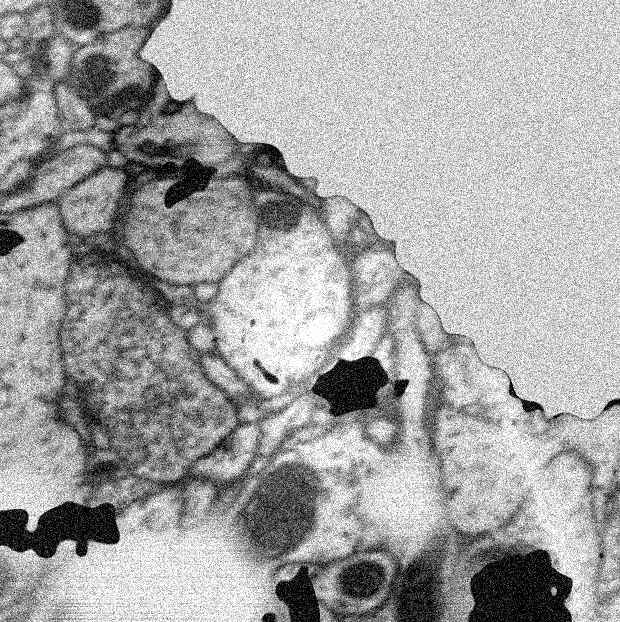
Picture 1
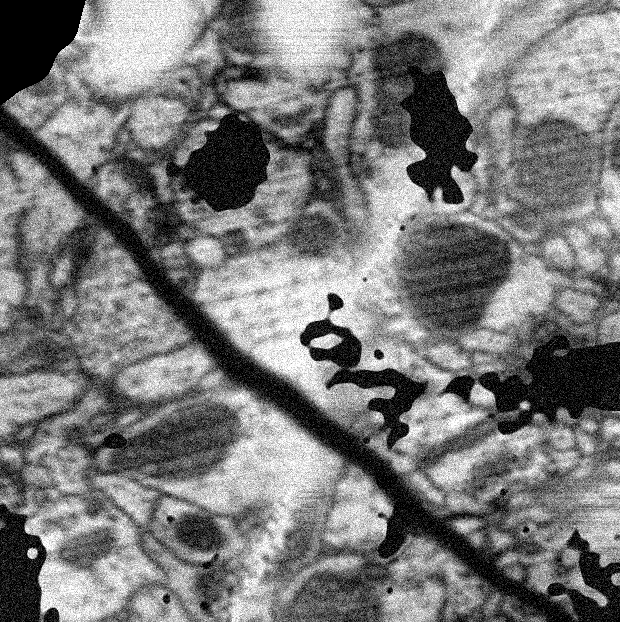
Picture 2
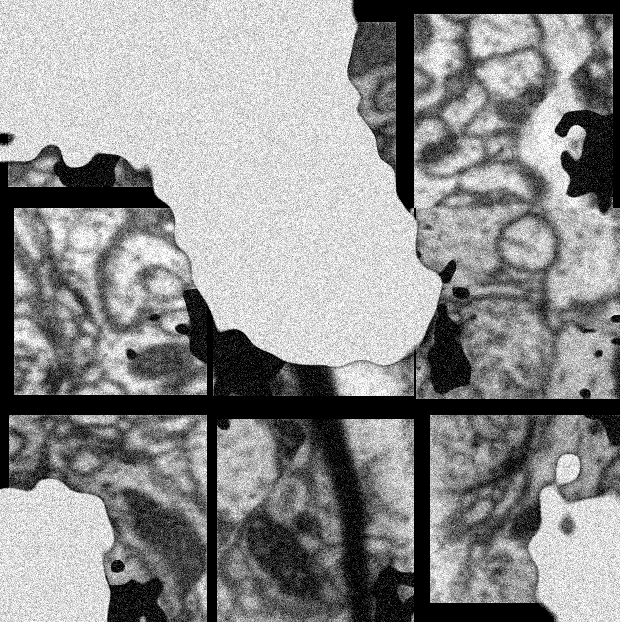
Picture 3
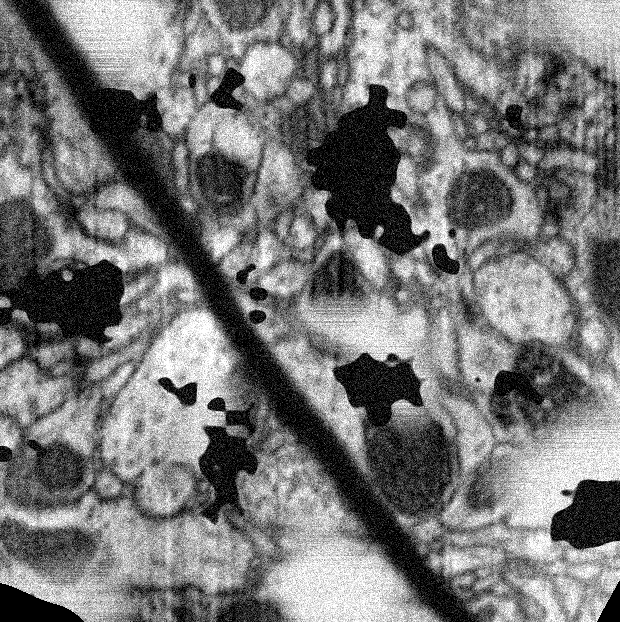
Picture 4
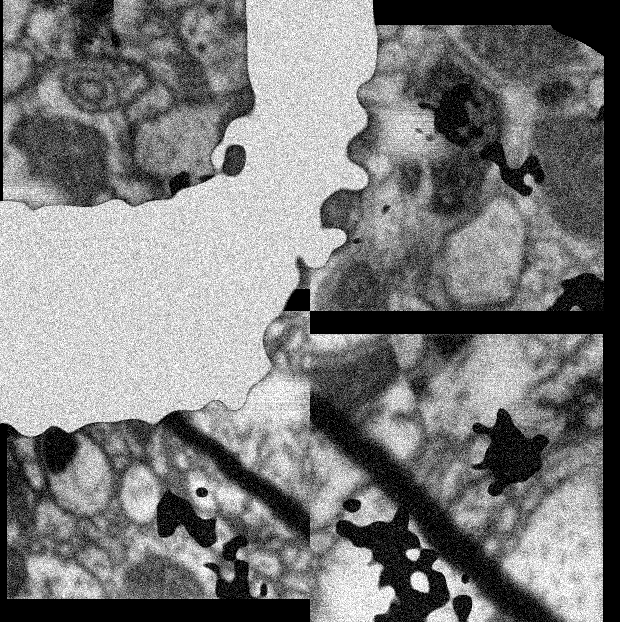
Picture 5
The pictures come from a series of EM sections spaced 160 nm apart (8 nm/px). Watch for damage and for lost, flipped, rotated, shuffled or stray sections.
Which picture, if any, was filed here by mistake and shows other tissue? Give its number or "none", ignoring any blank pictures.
none

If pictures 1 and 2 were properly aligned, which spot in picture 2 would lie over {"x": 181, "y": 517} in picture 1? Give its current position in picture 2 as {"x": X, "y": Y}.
{"x": 96, "y": 397}

